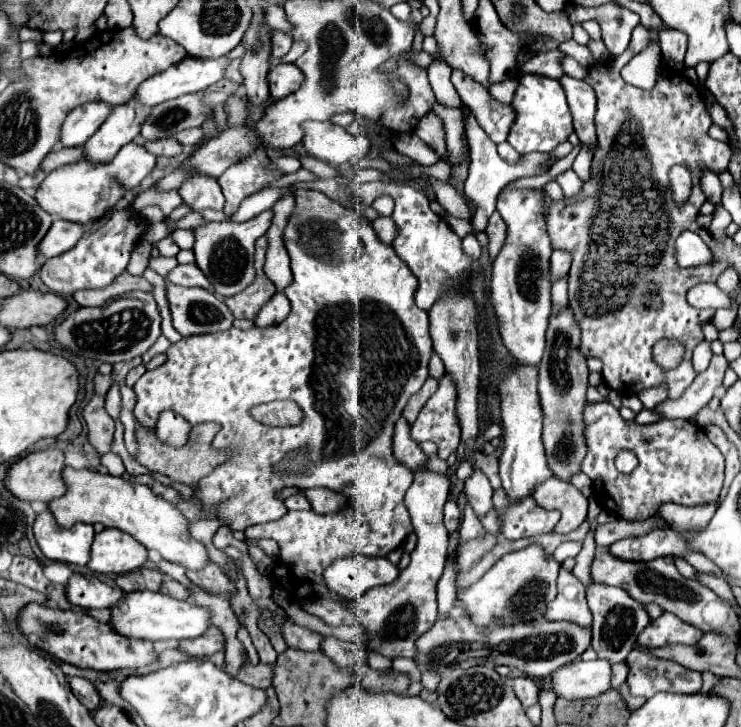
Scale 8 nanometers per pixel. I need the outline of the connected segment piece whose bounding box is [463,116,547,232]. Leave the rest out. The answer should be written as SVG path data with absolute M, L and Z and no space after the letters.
M467 116L465 126L467 126L469 148L471 148L471 166L469 166L469 176L467 176L467 180L465 180L465 186L463 186L463 194L465 194L465 198L475 206L473 228L475 228L477 232L483 232L485 226L487 226L489 216L495 212L495 200L497 200L497 194L503 190L503 186L509 184L509 182L513 182L513 180L517 180L517 178L543 174L543 170L541 170L539 166L547 160L547 154L531 152L531 154L523 156L521 162L517 162L517 164L507 164L505 160L499 158L495 144L489 140L489 136L485 134L485 130L477 124L477 120L475 120L473 116Z

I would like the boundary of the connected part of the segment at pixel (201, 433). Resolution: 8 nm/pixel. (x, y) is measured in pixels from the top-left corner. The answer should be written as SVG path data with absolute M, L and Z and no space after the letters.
M199 424L199 426L193 426L191 430L191 442L185 444L183 448L167 448L167 444L163 444L157 436L155 436L155 430L145 430L141 426L137 426L137 444L139 444L139 450L137 450L137 462L147 466L151 472L159 472L159 474L165 474L169 476L173 482L181 482L181 484L187 484L193 488L193 496L189 498L191 504L195 506L201 506L201 500L197 498L197 486L199 486L199 480L209 476L217 464L225 462L227 460L227 454L225 452L219 452L211 446L211 440L215 436L215 424Z

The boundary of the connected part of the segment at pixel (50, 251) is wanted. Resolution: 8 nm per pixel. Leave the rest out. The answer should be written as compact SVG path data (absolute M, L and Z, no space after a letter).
M55 220L49 228L49 232L45 234L45 238L39 242L39 256L43 254L45 258L53 258L59 256L67 250L71 250L79 238L87 232L85 226L67 222L67 220Z

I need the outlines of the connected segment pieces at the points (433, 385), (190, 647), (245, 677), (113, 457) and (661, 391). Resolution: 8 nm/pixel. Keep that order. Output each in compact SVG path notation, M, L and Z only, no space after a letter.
M429 376L427 382L425 382L425 386L423 386L415 396L411 396L407 408L403 410L403 418L407 420L409 426L413 426L413 422L417 420L417 416L419 416L419 412L421 412L421 408L425 406L425 402L437 392L437 384L439 384L439 382Z
M209 626L199 638L193 640L181 640L179 650L185 652L191 658L203 658L211 656L219 650L223 650L223 634L217 626Z
M249 660L243 664L241 672L239 672L239 678L251 686L257 686L261 690L269 688L271 684L271 678L273 678L273 668L271 666L263 666L263 664L257 664L253 666Z
M107 454L101 458L101 464L109 470L109 474L113 476L123 476L125 474L125 466L123 466L123 460L117 456L117 454Z
M649 388L647 392L639 394L639 400L643 402L645 408L657 408L663 400L667 398L667 388Z

